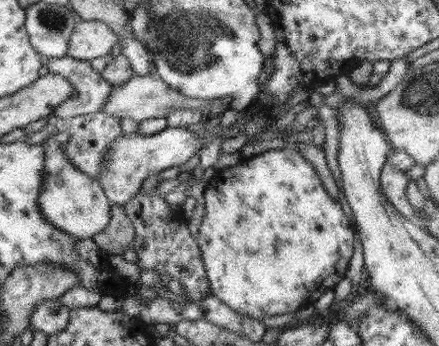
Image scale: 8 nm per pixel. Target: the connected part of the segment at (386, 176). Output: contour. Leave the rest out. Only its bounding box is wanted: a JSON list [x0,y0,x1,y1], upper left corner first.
[380,161,419,223]

